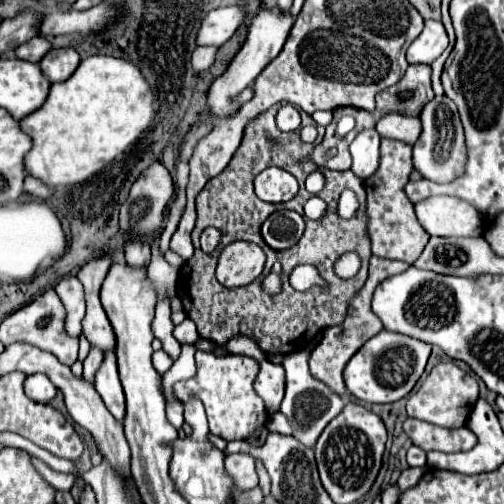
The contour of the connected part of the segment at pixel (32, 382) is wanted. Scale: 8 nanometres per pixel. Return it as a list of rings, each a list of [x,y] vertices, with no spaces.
[[[27,375],[25,377],[25,395],[37,403],[49,403],[57,393],[57,387],[45,375]]]

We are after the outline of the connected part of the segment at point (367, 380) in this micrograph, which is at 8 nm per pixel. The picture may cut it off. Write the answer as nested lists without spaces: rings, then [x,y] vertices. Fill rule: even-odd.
[[[383,329],[377,337],[371,337],[361,347],[361,353],[357,353],[357,357],[353,357],[353,361],[349,361],[349,365],[345,365],[343,377],[345,377],[347,391],[353,397],[357,397],[359,401],[395,403],[395,401],[403,399],[415,387],[417,379],[421,377],[421,373],[427,365],[429,353],[431,353],[429,343]],[[415,367],[417,367],[417,379],[411,379],[415,373]]]

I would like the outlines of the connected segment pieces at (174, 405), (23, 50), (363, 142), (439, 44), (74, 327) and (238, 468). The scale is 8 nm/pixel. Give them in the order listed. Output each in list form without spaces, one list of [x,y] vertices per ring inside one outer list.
[[[181,401],[167,403],[167,419],[175,429],[181,429],[181,425],[183,425],[183,403]]]
[[[33,37],[31,41],[19,45],[15,49],[15,55],[19,59],[25,59],[25,61],[31,61],[31,63],[39,63],[43,59],[43,55],[51,49],[51,43],[43,37]]]
[[[365,129],[361,131],[353,143],[349,145],[351,155],[353,155],[353,165],[351,171],[361,179],[369,179],[379,165],[379,133],[375,129]]]
[[[425,21],[425,29],[407,49],[407,61],[431,65],[445,51],[447,43],[449,43],[449,39],[447,39],[443,23],[441,21]]]
[[[75,275],[63,277],[55,287],[59,299],[63,301],[67,309],[67,333],[73,337],[81,335],[81,321],[85,317],[85,297],[83,297],[83,285]]]
[[[227,455],[225,457],[225,469],[229,477],[233,477],[233,483],[239,489],[253,489],[257,487],[257,473],[255,473],[255,459],[251,455]]]

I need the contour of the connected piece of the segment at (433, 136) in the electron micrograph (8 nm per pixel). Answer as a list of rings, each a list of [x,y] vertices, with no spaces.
[[[433,97],[421,111],[421,137],[413,145],[413,167],[419,171],[425,179],[435,183],[449,183],[461,173],[465,173],[465,159],[467,159],[467,147],[463,137],[463,127],[459,121],[459,113],[455,103],[447,97]]]

